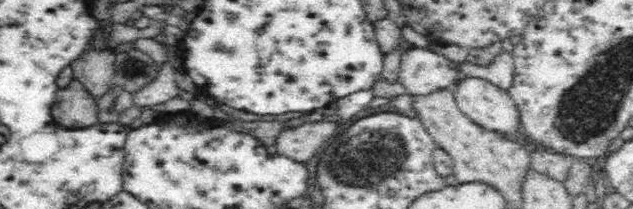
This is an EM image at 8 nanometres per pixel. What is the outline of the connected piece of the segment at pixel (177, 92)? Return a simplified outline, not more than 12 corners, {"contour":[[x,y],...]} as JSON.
{"contour":[[169,64],[159,78],[131,94],[129,102],[147,108],[177,96],[189,100],[189,92],[175,82]]}

